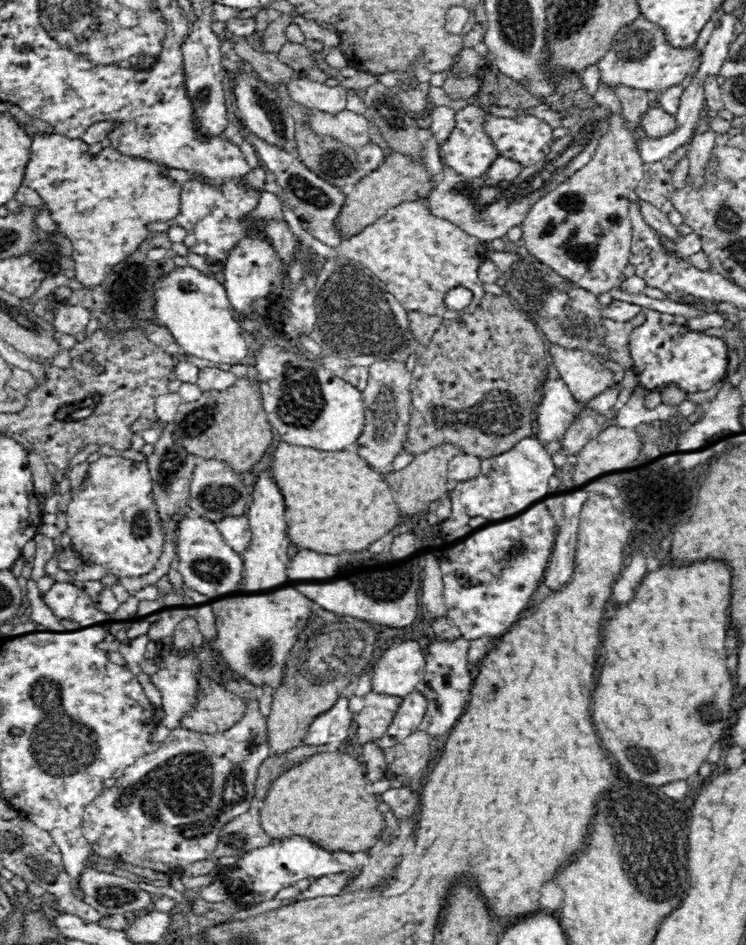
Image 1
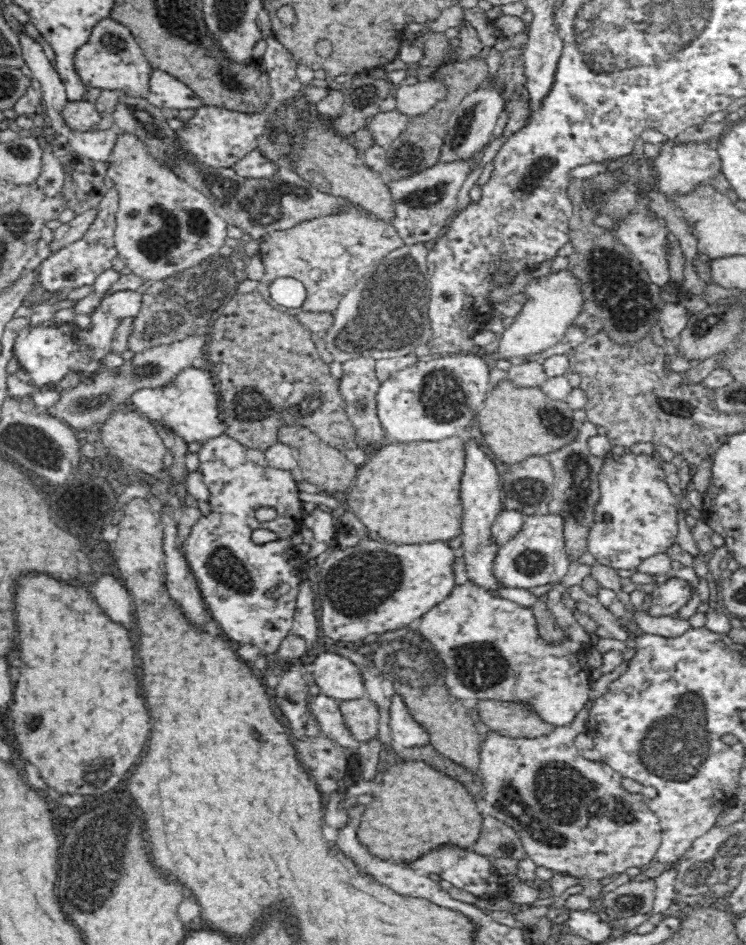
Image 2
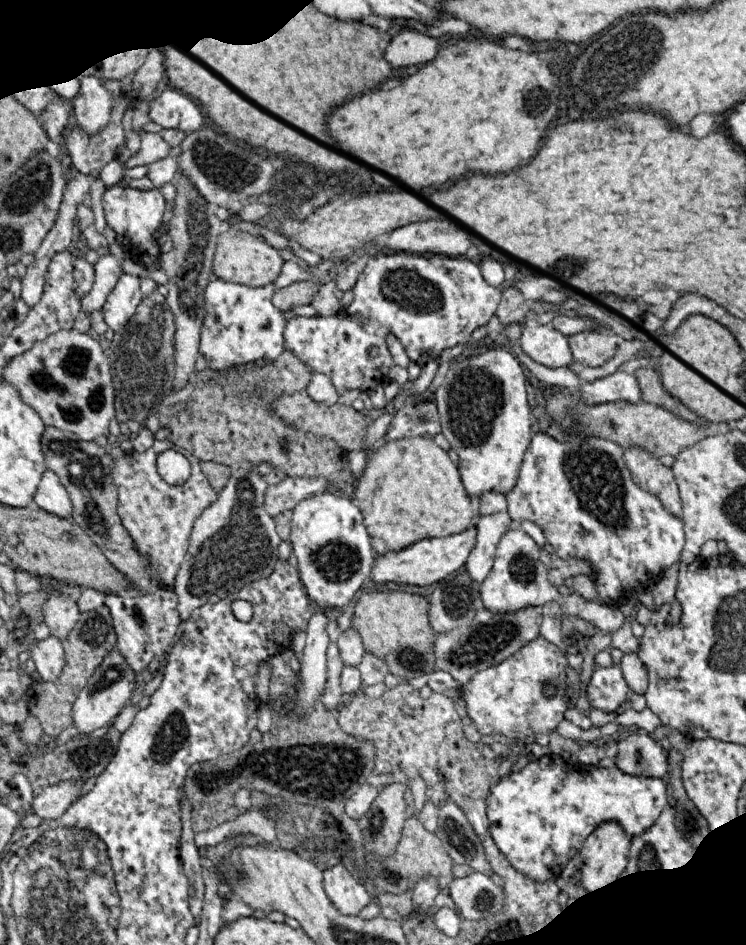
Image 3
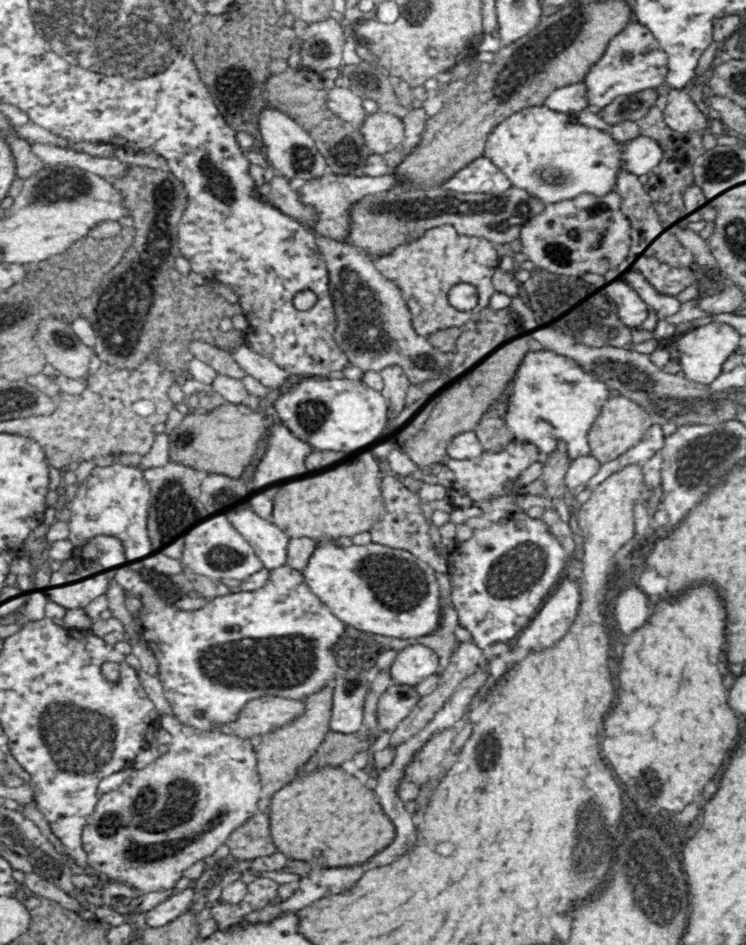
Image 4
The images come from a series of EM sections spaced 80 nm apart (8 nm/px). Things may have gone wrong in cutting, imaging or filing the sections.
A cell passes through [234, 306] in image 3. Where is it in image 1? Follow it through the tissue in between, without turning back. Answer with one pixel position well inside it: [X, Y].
[560, 411]

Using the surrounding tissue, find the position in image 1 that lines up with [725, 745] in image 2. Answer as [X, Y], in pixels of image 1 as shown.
[18, 737]

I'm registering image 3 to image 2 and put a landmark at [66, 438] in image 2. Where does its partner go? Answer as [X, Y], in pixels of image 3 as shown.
[221, 201]

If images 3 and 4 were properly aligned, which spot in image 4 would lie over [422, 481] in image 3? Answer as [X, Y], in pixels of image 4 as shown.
[336, 499]

